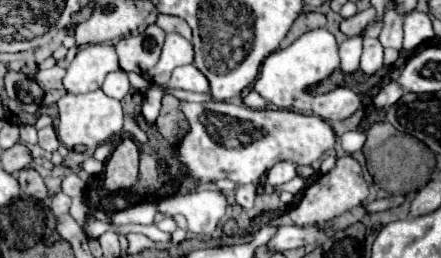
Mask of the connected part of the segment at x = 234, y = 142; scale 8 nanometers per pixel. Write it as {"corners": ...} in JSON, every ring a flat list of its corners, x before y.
{"corners":[[182,102,182,112,186,116,188,132,182,136,178,154,184,162,186,174,200,182,216,182,220,178,230,178,236,184,258,184,260,176,278,162,292,162,296,166,312,164,336,142,332,128,318,116,304,116,290,110,252,110,248,106,236,106,230,102]]}

